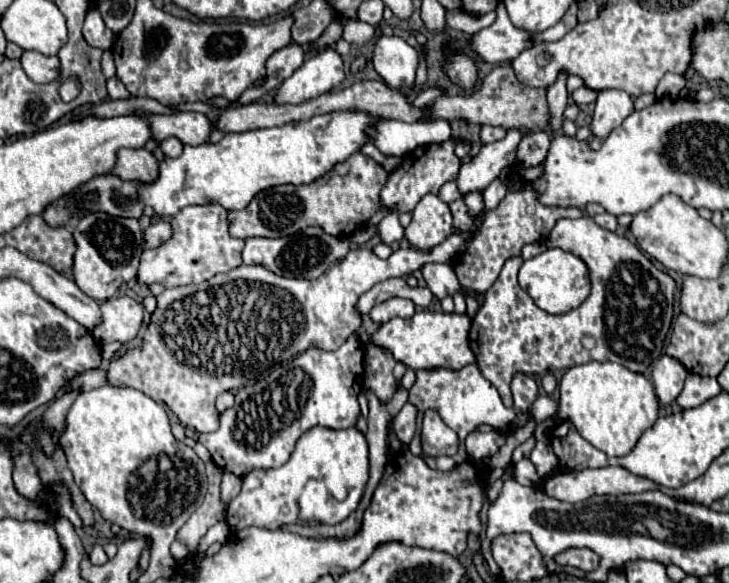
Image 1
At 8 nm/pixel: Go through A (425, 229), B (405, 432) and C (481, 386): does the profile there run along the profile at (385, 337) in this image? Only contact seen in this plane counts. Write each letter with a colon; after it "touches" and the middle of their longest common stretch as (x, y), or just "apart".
A: apart
B: apart
C: touches (446, 368)

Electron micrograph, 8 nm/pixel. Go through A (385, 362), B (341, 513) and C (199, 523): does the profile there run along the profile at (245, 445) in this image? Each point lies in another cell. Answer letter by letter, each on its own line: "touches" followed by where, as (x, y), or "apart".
A: touches (363, 367)
B: touches (295, 445)
C: touches (217, 465)

